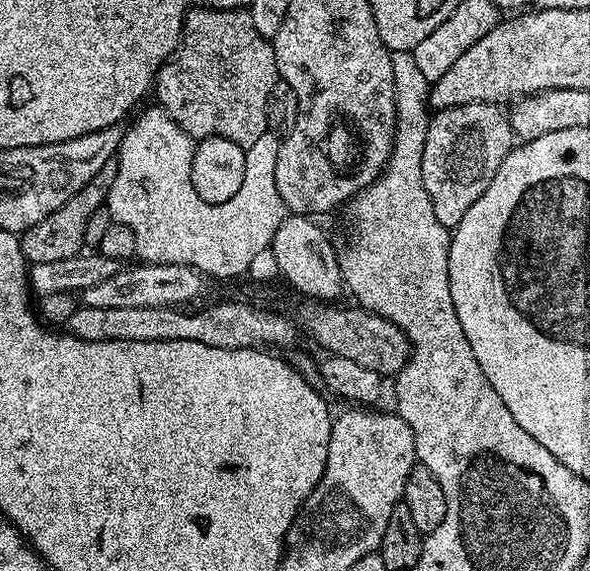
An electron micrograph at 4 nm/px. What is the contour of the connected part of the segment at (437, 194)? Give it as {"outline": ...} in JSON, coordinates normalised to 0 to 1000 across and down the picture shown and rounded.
{"outline":[[[792,180],[783,186],[758,187],[756,193],[739,194],[725,214],[722,247],[717,254],[715,310],[717,322],[729,343],[736,377],[753,398],[769,401],[781,391],[783,380],[810,345],[829,329],[847,285],[869,259],[875,238],[869,231],[859,200],[842,182]]]}

